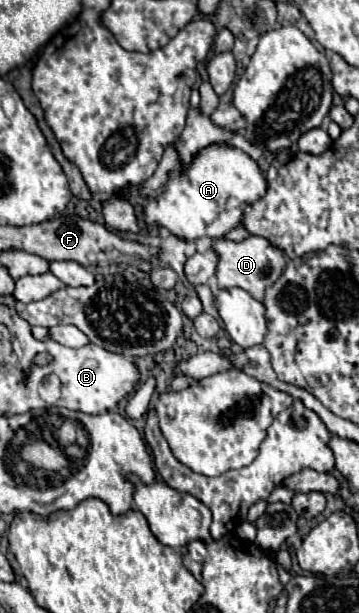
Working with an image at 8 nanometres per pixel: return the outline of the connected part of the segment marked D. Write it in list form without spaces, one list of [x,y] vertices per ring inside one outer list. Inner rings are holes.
[[[250,235],[244,241],[228,241],[228,239],[220,239],[214,243],[214,251],[218,253],[220,261],[218,261],[218,269],[216,269],[216,277],[218,277],[218,289],[226,289],[226,287],[240,287],[244,291],[248,291],[254,299],[262,301],[264,299],[264,291],[266,287],[270,287],[286,269],[286,255],[282,249],[274,247],[270,241],[262,239],[262,237],[254,237]]]

